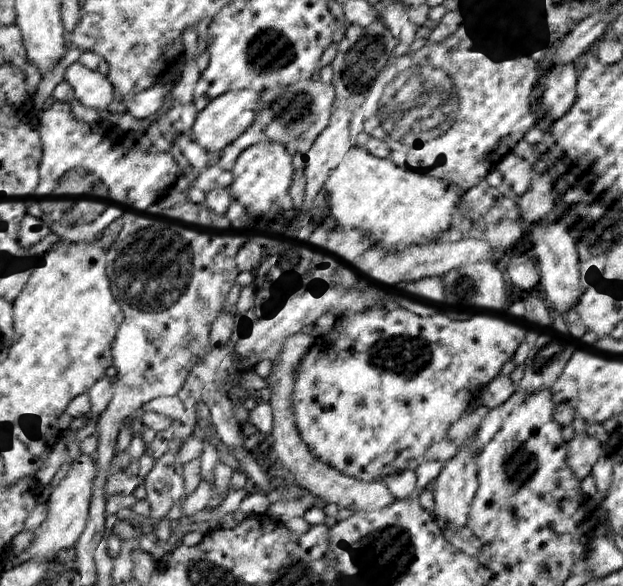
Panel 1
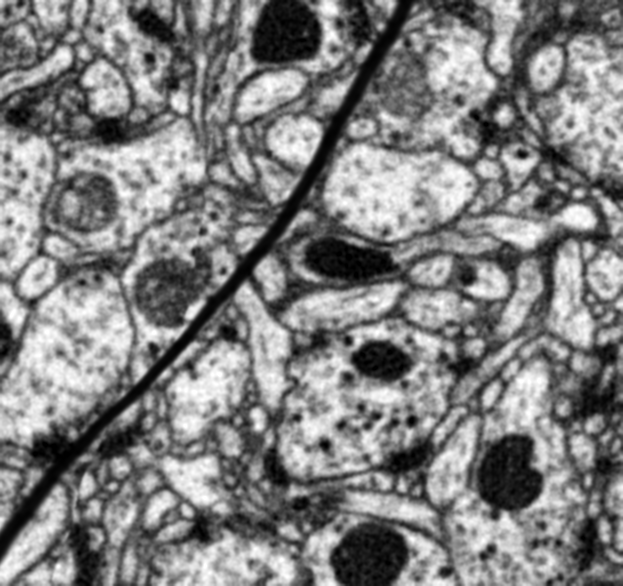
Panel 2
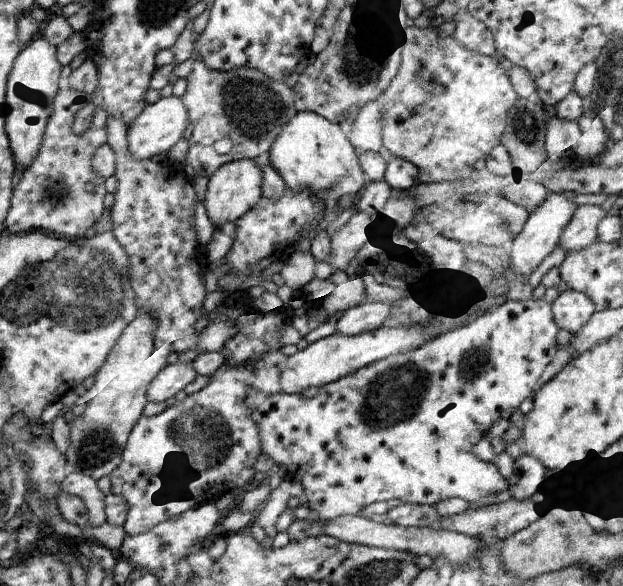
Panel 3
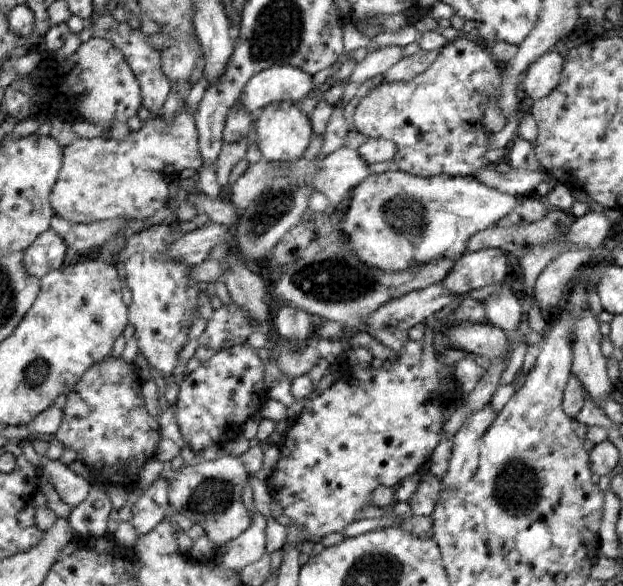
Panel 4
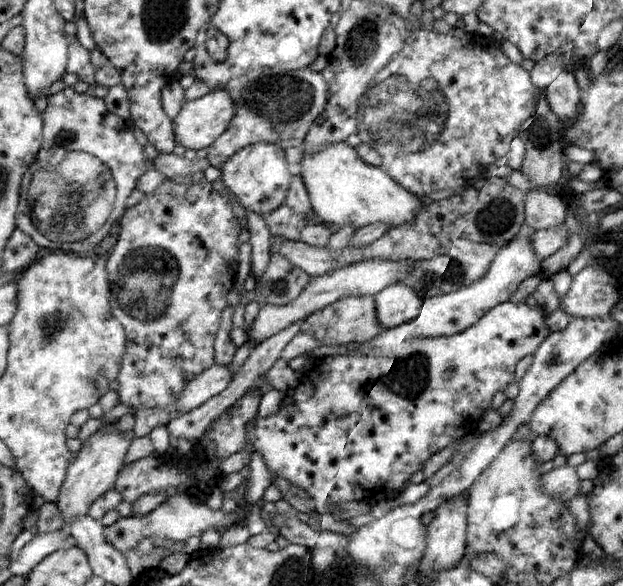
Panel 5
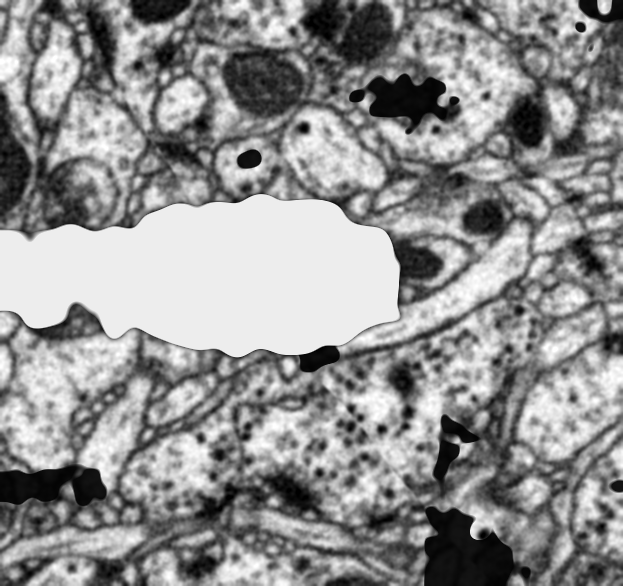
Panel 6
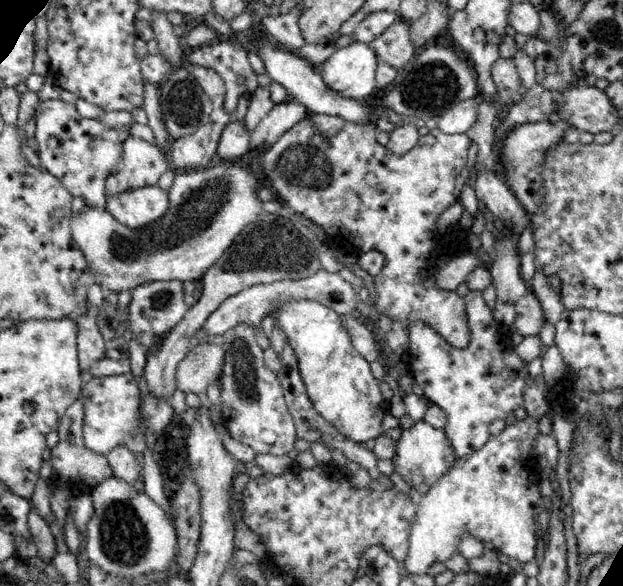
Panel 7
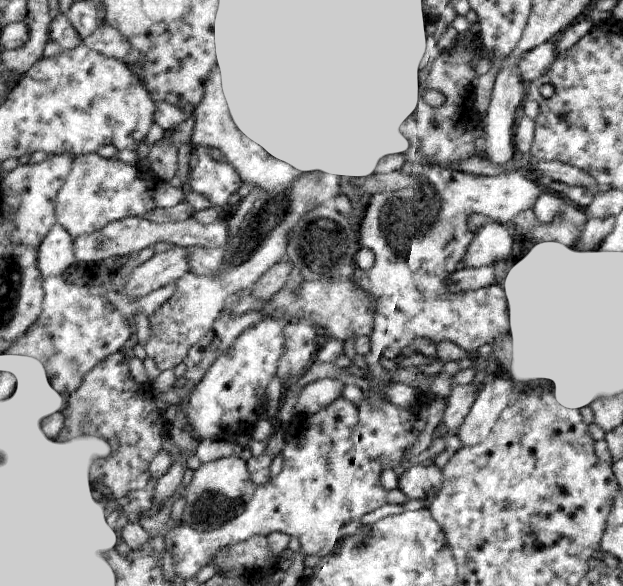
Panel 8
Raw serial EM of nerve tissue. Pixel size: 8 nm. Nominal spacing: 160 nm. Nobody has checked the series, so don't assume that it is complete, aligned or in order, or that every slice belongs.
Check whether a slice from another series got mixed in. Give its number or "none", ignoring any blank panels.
none

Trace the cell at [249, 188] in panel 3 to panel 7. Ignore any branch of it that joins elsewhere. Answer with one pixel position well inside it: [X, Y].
[135, 207]

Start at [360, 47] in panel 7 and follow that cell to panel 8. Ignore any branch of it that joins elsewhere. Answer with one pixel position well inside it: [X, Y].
[423, 211]

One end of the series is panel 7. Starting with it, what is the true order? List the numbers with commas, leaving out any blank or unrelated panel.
7, 8, 4, 2, 1, 5, 6, 3

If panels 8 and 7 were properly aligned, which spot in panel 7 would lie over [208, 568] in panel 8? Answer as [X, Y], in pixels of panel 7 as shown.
[481, 518]

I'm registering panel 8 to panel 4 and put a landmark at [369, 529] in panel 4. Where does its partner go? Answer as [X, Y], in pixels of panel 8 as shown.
[372, 517]

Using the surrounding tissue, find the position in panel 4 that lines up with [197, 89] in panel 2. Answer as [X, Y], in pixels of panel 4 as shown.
[193, 73]

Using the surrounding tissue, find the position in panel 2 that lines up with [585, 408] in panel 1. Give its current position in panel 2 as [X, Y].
[573, 422]

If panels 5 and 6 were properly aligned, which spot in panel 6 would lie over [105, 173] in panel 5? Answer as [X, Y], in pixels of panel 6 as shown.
[118, 173]

